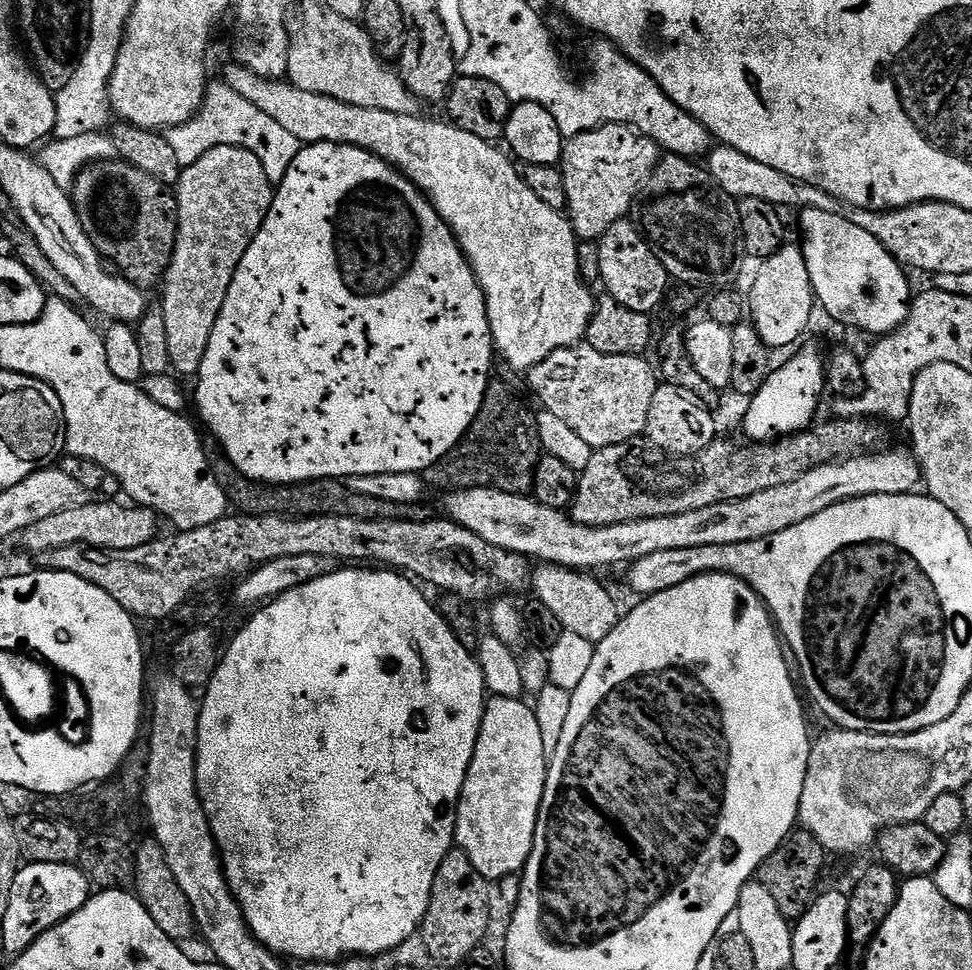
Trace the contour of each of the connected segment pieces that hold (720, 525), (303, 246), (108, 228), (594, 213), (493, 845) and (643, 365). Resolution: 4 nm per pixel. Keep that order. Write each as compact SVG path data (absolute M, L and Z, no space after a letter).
M907 447L884 451L872 450L867 454L857 454L823 464L810 470L810 474L802 474L802 478L794 478L794 482L786 482L786 486L774 486L774 490L762 490L762 494L750 494L750 498L705 506L703 510L694 510L690 514L642 518L601 528L582 526L567 511L542 506L531 495L506 494L502 490L489 488L449 492L443 497L444 508L448 511L445 512L447 519L478 534L478 538L490 542L490 546L498 546L536 562L557 564L559 568L573 570L596 570L592 568L608 568L611 564L631 566L638 558L646 558L646 554L658 554L658 550L686 550L686 546L726 546L734 542L754 542L758 538L770 538L770 534L778 534L778 530L790 530L790 526L798 526L798 522L806 522L806 518L814 518L814 514L822 514L822 510L847 500L857 500L863 496L902 496L915 493L922 484L919 461Z
M310 144L301 147L298 158L294 158L294 162L290 162L290 170L286 170L286 178L282 178L282 182L275 185L270 210L234 274L234 282L230 282L226 302L222 302L222 310L218 314L218 322L214 322L214 334L210 334L210 346L206 346L206 358L202 358L202 366L194 377L195 383L197 382L196 408L200 411L199 423L201 425L204 423L216 435L217 442L221 444L217 445L242 475L251 480L258 480L261 484L301 484L311 480L344 482L349 476L365 476L366 474L402 474L403 472L420 474L431 464L437 464L468 433L468 427L474 422L490 383L488 375L492 372L492 356L494 360L492 331L488 321L484 291L481 290L478 278L467 257L464 256L456 235L452 233L452 227L442 219L431 200L398 169L386 163L380 156L367 152L365 148L355 148L349 144Z
M117 158L84 168L71 184L70 195L72 205L76 207L76 213L82 222L82 230L86 230L90 242L94 242L101 257L123 279L130 281L134 287L141 290L149 290L148 288L154 287L155 284L157 287L163 281L174 254L176 231L180 221L176 194L169 185L150 178L146 170L138 170L127 160Z
M603 124L565 143L558 167L566 182L568 223L580 240L599 241L614 222L625 219L631 208L633 211L644 181L661 155L660 145L629 124Z
M493 695L491 699L484 705L484 717L480 723L480 733L478 734L478 742L474 746L474 754L472 761L468 767L466 774L466 782L462 786L462 794L460 801L456 807L456 839L459 851L466 854L466 858L470 858L470 862L474 862L474 870L478 870L478 874L482 874L485 880L489 882L497 882L507 875L523 873L526 862L530 858L530 850L534 846L534 830L538 822L538 810L542 806L542 794L546 790L546 778L548 777L548 759L543 753L541 727L538 726L538 719L535 717L535 710L531 703L523 704L523 699L514 697L500 697Z
M587 346L554 350L550 358L538 362L538 366L528 369L526 379L532 392L541 400L543 411L562 418L570 430L585 440L592 449L614 446L618 442L634 440L645 435L650 406L654 402L654 394L658 387L658 372L647 364L644 356L615 356L602 354Z

